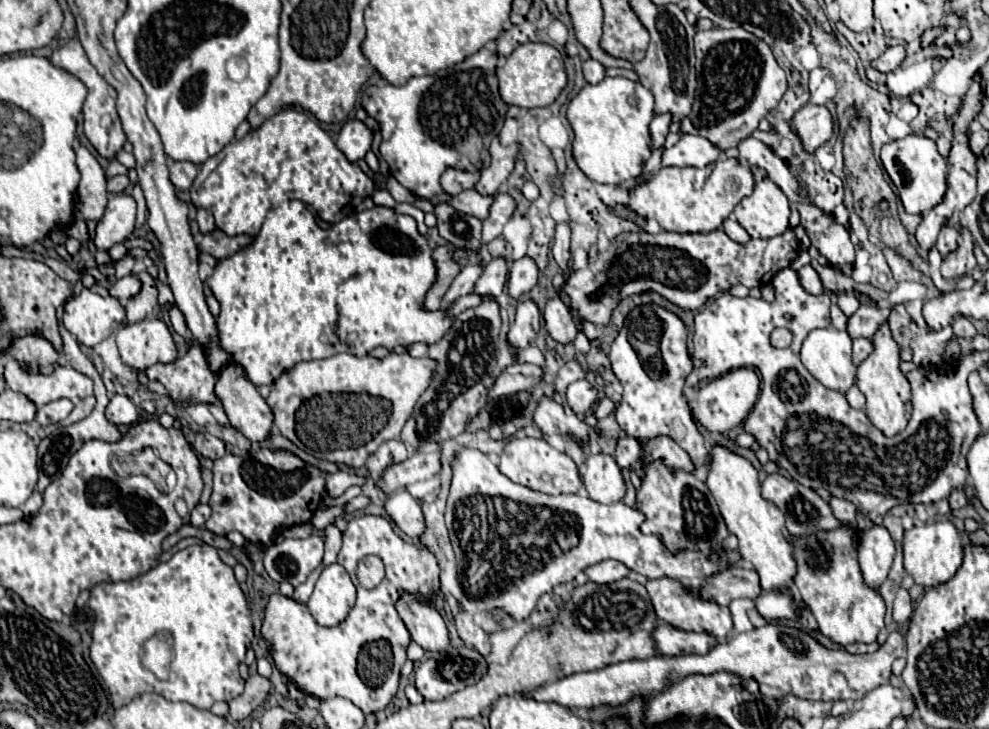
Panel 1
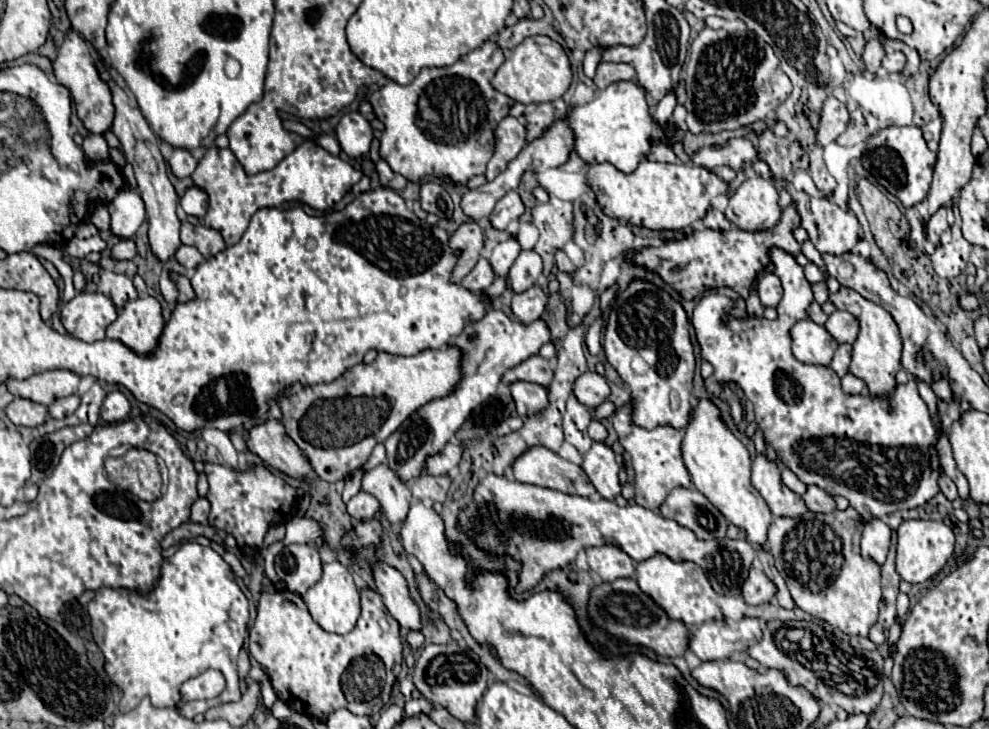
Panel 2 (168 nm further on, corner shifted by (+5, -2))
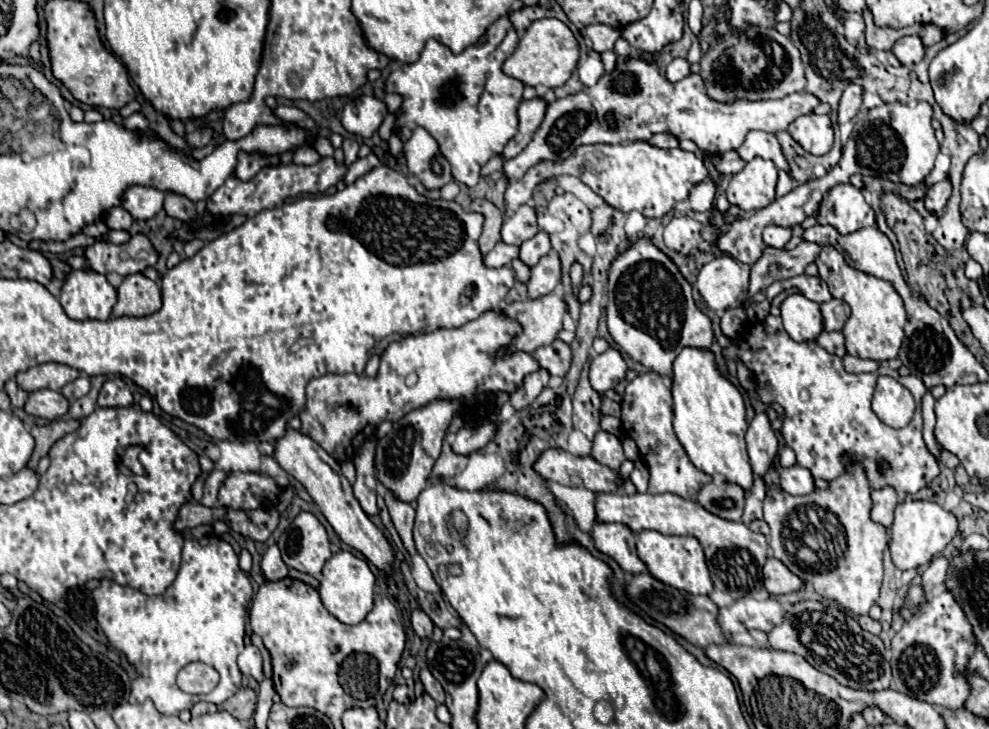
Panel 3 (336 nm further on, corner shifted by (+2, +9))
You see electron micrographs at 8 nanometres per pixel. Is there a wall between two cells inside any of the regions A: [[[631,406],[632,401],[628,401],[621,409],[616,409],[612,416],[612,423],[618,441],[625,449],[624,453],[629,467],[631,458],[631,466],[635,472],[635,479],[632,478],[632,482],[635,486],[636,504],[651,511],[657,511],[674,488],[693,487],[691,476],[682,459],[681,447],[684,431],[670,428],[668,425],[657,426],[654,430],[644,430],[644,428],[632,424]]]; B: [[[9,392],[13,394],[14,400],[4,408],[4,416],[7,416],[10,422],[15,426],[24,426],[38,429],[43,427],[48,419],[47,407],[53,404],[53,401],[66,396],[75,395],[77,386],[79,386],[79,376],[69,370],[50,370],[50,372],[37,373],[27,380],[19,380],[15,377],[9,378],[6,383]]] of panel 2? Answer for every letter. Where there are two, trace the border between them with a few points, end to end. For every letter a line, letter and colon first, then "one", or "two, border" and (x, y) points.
A: one
B: two, border (14, 397), (25, 397), (46, 407)

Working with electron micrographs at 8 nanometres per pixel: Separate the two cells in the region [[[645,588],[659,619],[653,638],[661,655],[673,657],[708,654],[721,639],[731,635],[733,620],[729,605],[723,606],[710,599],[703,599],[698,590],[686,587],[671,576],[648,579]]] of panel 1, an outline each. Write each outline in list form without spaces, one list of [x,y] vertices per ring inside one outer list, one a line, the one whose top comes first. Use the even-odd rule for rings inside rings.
[[[671,576],[648,579],[645,588],[659,620],[668,622],[668,624],[682,630],[710,632],[719,640],[726,639],[728,635],[731,635],[733,620],[729,605],[723,606],[710,599],[703,599],[698,590],[686,587]]]
[[[662,620],[656,623],[653,638],[658,651],[667,657],[708,654],[720,641],[710,632],[682,630]]]

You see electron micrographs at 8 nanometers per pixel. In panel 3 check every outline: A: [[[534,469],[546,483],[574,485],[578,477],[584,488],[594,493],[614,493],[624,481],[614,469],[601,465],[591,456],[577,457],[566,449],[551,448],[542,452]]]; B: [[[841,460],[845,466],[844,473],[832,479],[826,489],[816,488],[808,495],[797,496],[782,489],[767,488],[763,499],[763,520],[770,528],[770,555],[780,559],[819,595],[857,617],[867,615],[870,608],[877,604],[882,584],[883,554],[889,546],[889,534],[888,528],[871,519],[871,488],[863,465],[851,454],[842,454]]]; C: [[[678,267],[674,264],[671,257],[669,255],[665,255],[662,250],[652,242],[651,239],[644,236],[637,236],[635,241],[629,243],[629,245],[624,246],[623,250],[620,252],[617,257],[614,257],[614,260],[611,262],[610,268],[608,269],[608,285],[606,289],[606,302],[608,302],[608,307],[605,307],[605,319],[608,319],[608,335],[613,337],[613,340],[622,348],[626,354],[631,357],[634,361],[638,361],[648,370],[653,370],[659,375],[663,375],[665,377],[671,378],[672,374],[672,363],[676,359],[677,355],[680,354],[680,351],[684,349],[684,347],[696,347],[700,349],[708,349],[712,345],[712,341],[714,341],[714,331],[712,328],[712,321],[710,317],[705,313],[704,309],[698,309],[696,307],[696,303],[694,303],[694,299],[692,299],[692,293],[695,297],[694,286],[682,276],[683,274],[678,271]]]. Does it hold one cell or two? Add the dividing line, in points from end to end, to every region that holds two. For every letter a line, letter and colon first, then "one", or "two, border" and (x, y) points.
A: one
B: one
C: one

